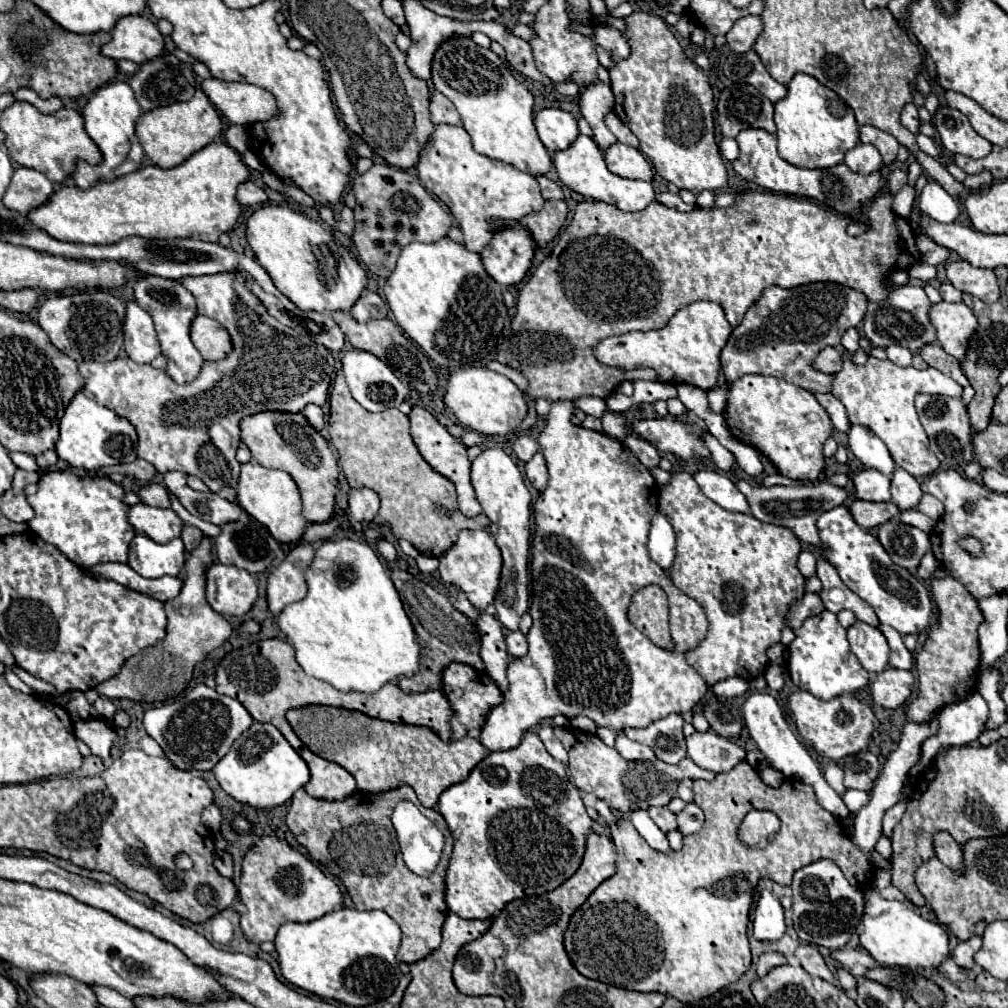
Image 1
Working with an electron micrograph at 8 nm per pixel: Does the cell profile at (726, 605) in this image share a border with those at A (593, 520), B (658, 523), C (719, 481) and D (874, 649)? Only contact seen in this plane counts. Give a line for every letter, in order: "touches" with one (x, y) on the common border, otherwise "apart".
A: touches (706, 632)
B: touches (675, 536)
C: touches (714, 501)
D: apart

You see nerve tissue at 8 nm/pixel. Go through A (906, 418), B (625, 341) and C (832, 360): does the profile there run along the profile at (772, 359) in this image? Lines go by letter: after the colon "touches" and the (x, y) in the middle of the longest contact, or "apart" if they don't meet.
A: touches (832, 383)
B: touches (722, 349)
C: touches (817, 355)

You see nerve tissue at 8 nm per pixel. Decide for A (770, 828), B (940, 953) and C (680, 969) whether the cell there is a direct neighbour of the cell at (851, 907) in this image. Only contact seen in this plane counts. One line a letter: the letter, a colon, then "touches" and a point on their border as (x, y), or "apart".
A: apart
B: touches (862, 912)
C: touches (834, 863)

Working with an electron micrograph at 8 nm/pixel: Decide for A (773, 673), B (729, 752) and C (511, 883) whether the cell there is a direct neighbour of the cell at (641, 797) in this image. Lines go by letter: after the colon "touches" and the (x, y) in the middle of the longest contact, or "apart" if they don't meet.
A: apart
B: touches (699, 765)
C: touches (573, 784)

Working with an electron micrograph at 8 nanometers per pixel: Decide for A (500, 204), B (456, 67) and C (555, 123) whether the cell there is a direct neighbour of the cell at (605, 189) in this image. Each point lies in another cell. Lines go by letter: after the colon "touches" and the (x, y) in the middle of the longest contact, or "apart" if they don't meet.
A: apart
B: touches (551, 160)
C: touches (567, 147)

